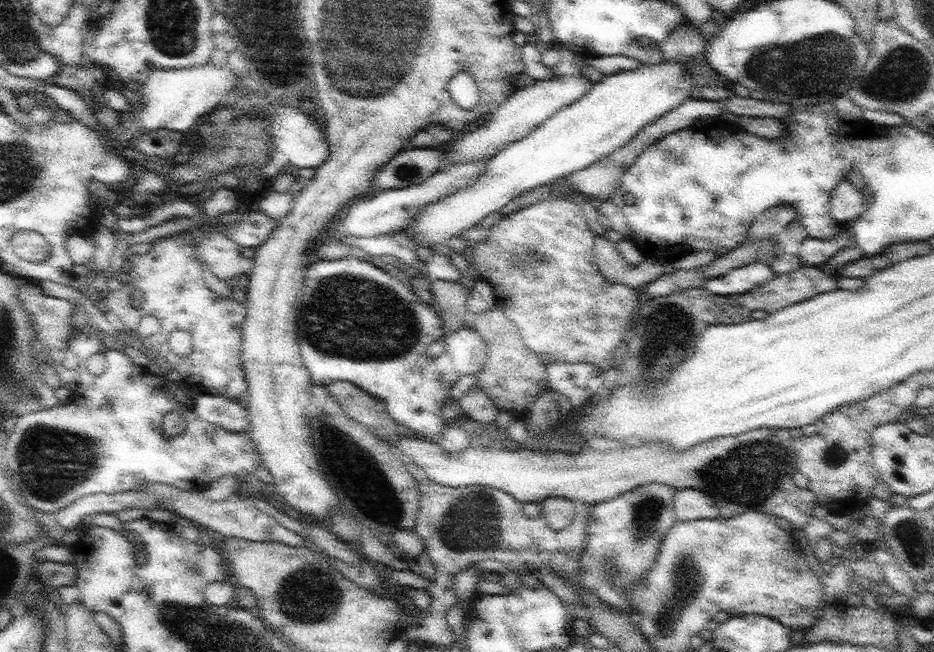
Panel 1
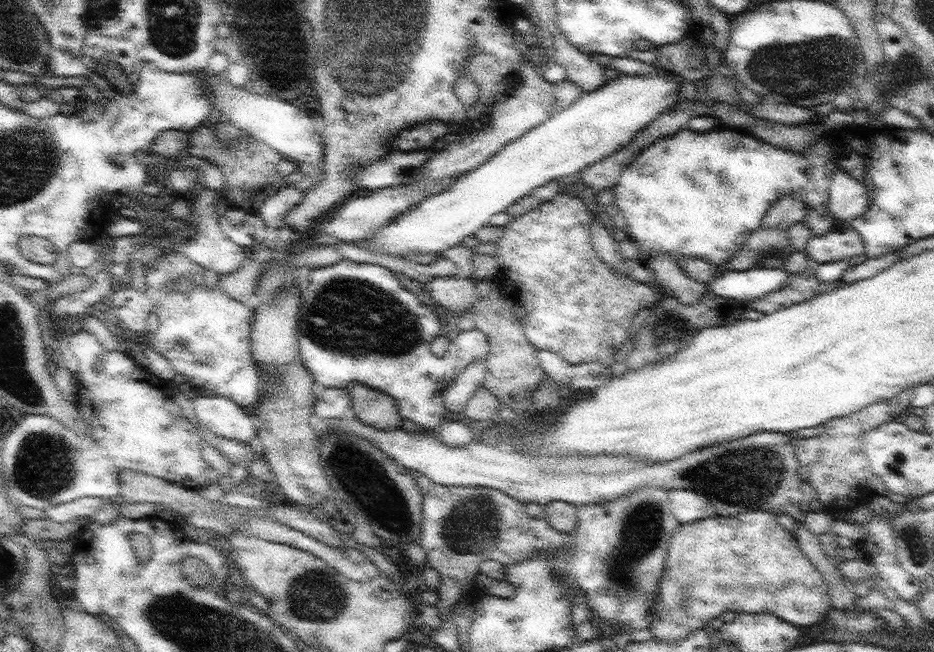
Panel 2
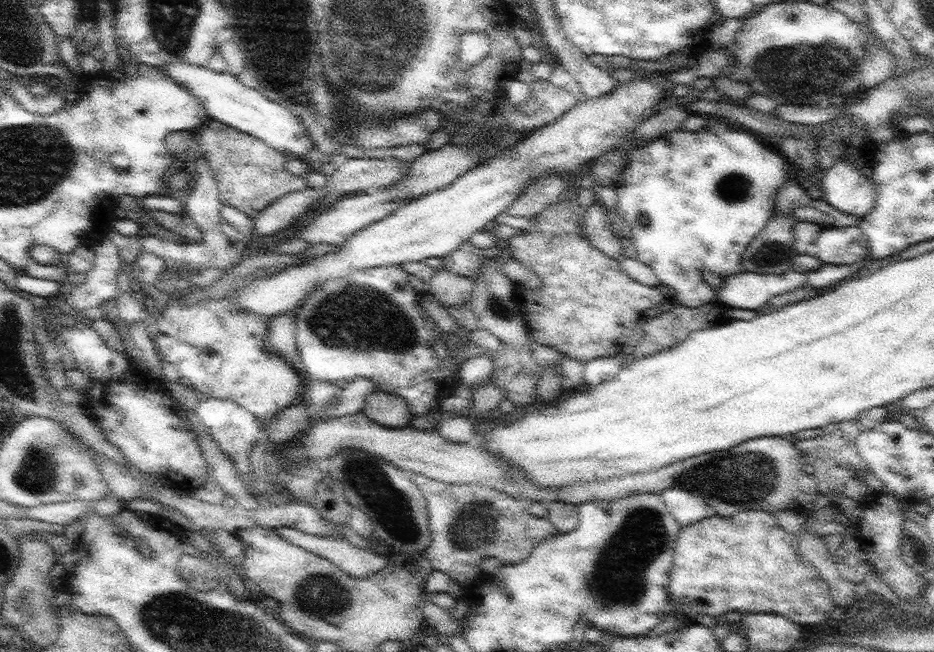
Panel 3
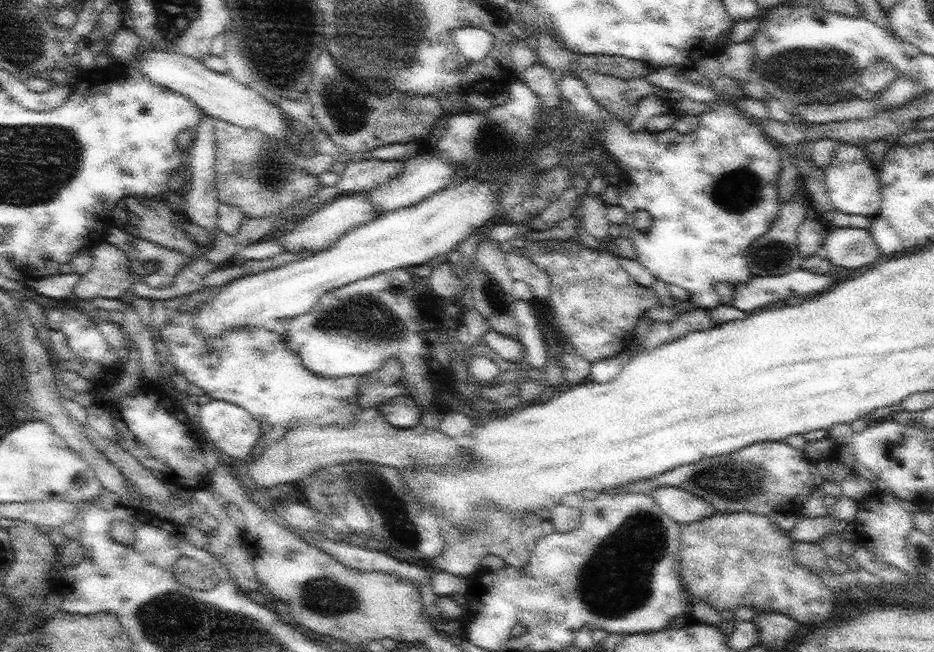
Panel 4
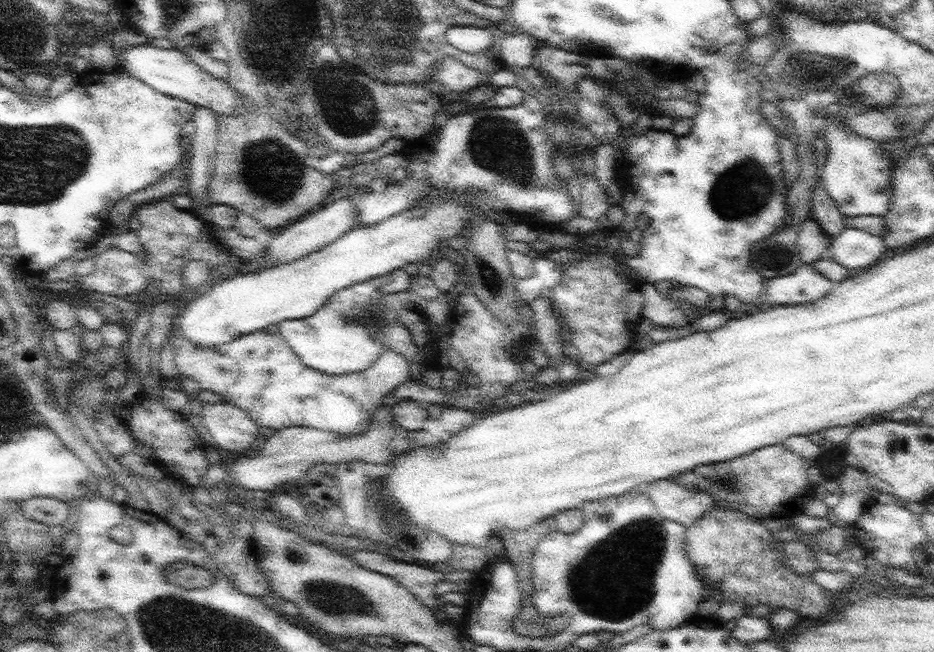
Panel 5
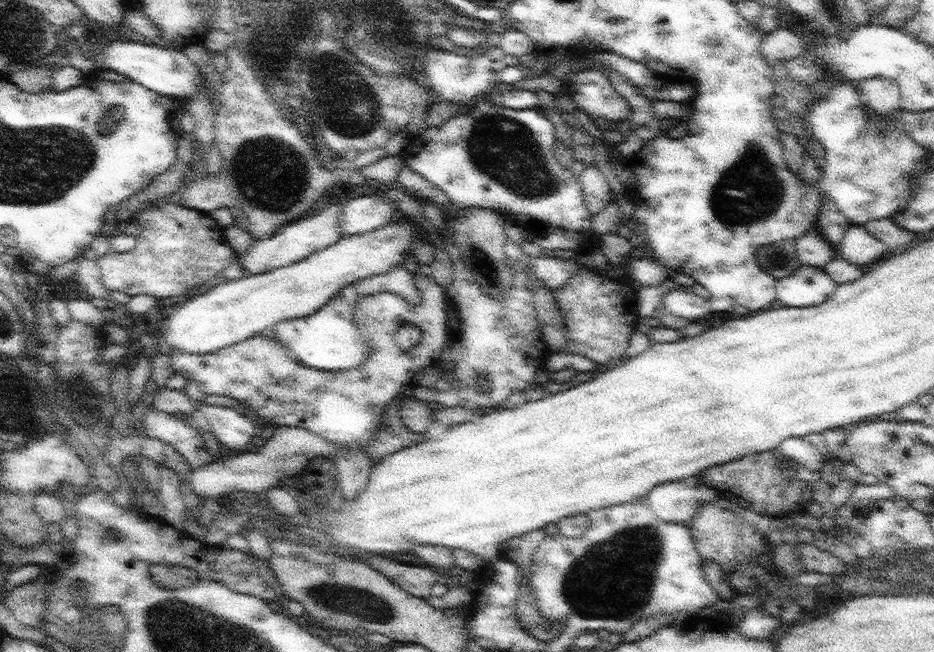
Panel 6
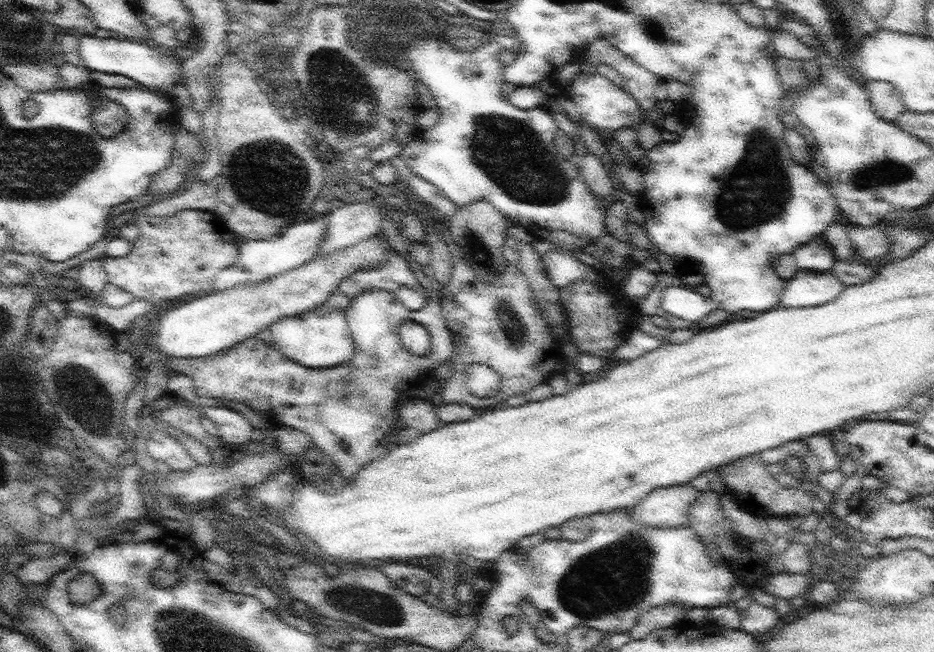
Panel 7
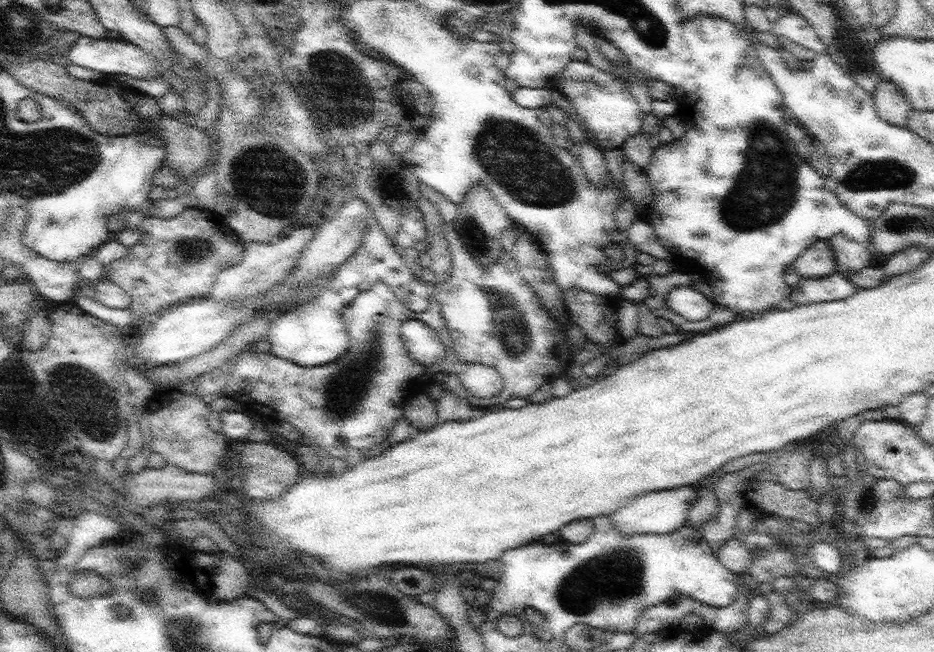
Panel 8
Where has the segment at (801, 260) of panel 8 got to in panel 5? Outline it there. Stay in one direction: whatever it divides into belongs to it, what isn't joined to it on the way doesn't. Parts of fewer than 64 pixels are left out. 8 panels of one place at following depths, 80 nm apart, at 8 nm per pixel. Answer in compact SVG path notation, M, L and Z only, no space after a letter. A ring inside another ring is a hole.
M809 216L798 233L797 244L803 264L816 262L824 252L830 250L833 238L818 225L818 221Z

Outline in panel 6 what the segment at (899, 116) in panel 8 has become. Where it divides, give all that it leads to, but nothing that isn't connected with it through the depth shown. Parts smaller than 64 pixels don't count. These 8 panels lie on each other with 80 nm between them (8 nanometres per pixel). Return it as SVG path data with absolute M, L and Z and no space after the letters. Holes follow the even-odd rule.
M868 78L860 82L866 104L880 116L890 116L901 110L902 98L898 83L889 78Z

